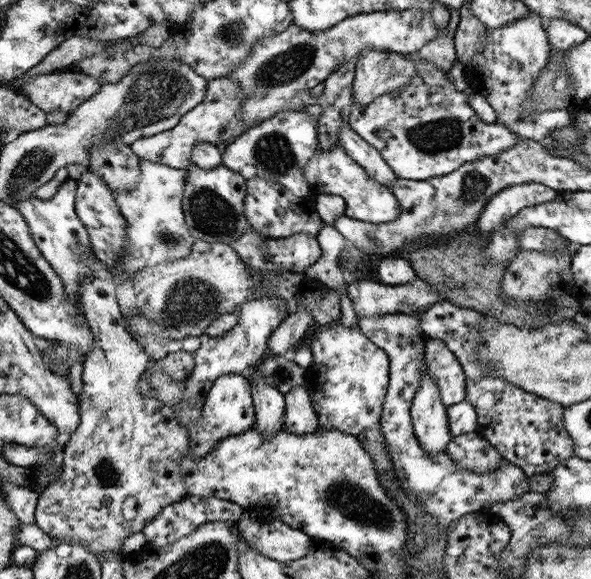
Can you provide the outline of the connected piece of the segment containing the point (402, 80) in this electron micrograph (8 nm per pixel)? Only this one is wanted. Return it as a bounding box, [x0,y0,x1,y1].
[352,50,416,105]

